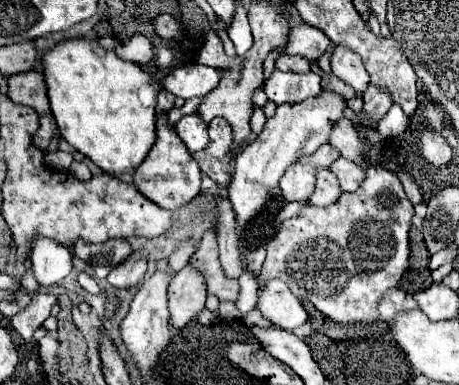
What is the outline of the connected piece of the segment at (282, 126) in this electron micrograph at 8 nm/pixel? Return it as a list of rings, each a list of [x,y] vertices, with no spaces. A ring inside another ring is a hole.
[[[322,88],[322,94],[318,94],[318,98],[306,98],[296,104],[280,104],[276,108],[276,114],[268,118],[262,134],[258,134],[254,142],[244,146],[234,160],[234,174],[228,184],[228,198],[234,206],[240,234],[244,234],[254,216],[260,214],[262,208],[268,204],[272,192],[278,188],[284,168],[292,166],[302,156],[314,154],[318,146],[326,144],[330,140],[330,130],[334,128],[334,122],[344,118],[346,110],[346,96],[328,88]]]

